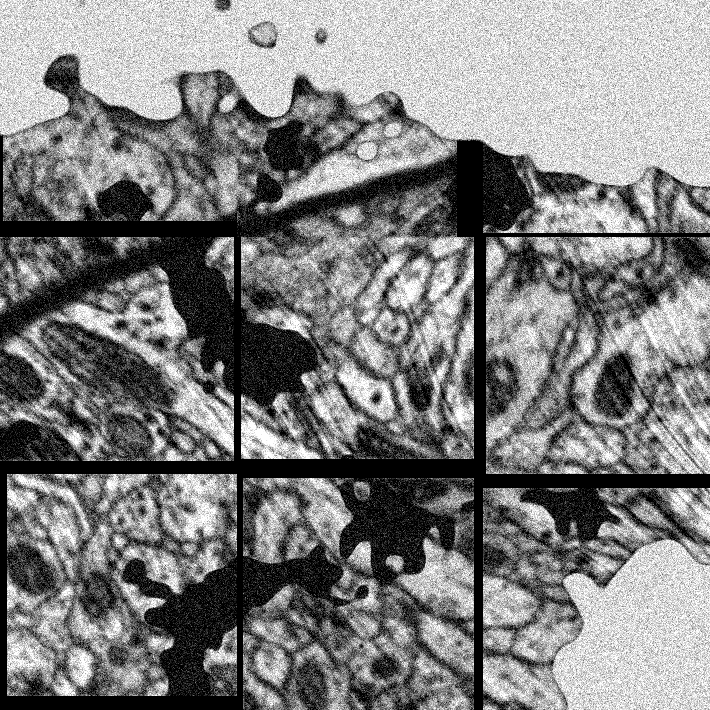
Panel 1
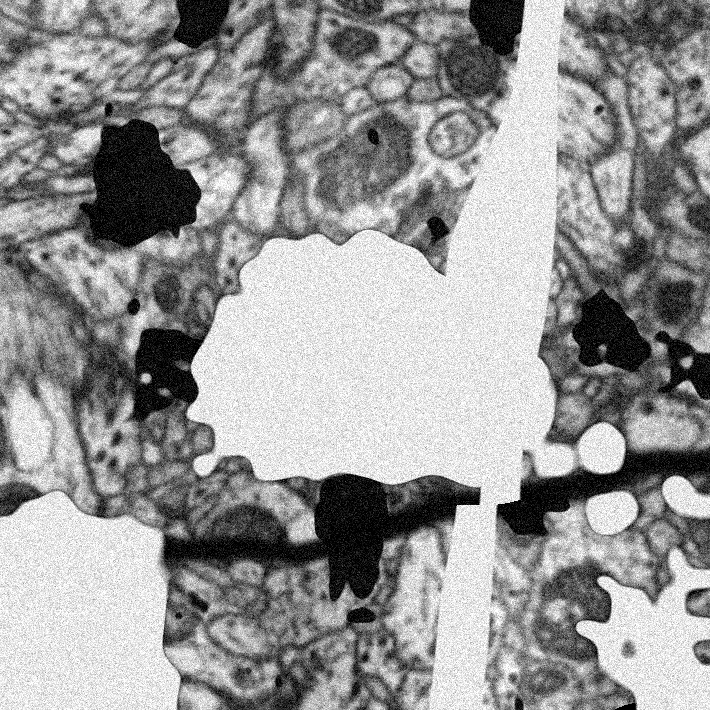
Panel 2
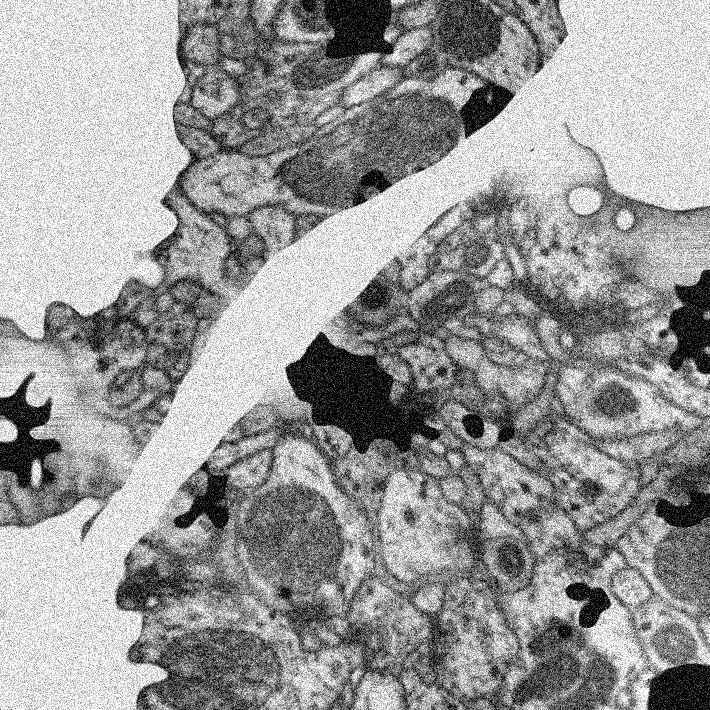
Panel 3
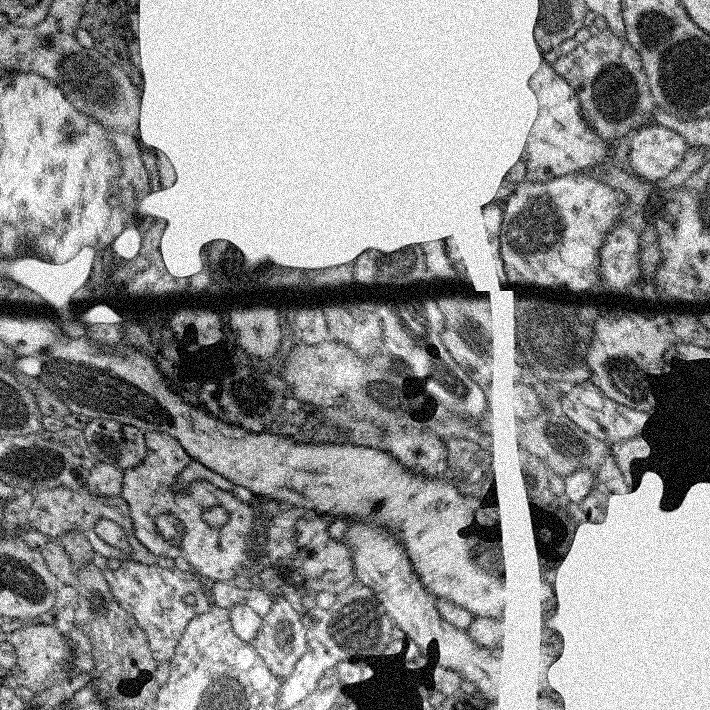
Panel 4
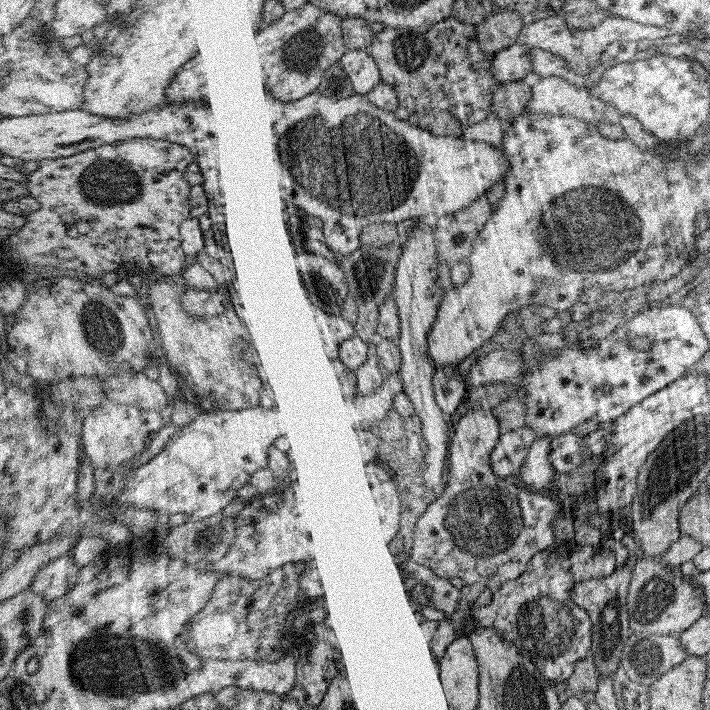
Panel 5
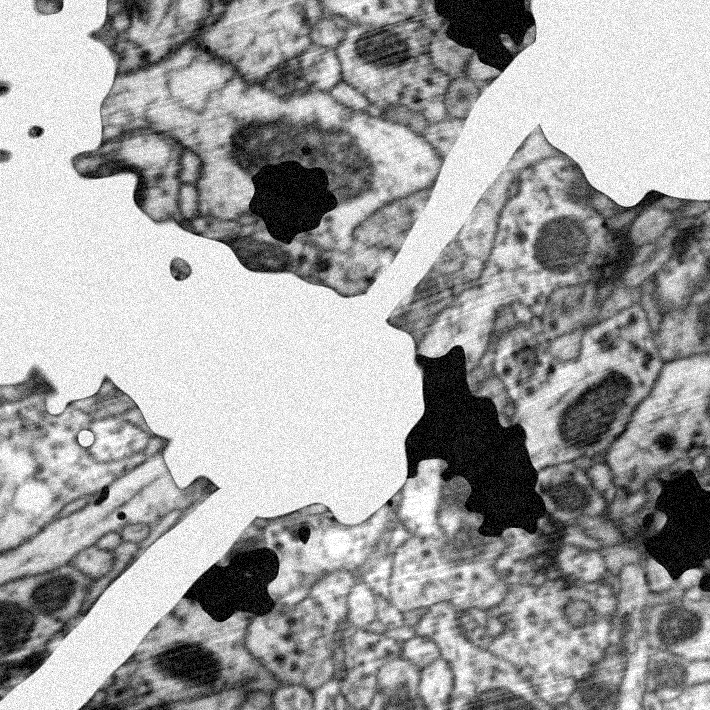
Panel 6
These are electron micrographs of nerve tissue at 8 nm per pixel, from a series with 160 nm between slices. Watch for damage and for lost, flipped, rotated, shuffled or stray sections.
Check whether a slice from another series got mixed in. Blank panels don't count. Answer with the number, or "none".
none

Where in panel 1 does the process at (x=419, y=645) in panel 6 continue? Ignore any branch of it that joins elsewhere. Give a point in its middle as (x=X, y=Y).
(x=283, y=634)

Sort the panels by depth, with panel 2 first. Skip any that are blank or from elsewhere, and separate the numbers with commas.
2, 3, 5, 6, 1, 4

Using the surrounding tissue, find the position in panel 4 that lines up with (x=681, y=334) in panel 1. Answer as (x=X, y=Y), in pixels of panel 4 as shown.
(x=673, y=332)

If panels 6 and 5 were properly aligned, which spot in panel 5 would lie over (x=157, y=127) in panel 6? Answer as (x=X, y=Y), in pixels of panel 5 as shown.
(x=156, y=141)

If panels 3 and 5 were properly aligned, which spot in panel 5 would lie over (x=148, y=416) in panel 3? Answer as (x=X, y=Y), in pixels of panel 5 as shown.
(x=573, y=427)

